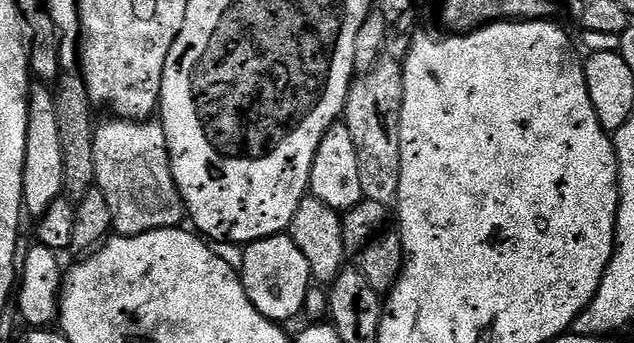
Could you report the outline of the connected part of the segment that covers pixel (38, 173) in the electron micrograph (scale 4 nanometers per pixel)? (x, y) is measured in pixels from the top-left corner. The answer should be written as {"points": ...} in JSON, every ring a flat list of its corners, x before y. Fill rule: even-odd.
{"points":[[36,84,28,91,28,123,26,124,26,160,22,168,22,196,24,210,39,220,46,208,54,204,64,193,64,173,62,172,62,136,58,136,58,116,56,99,47,85]]}

